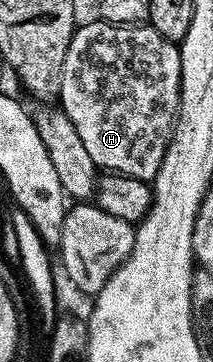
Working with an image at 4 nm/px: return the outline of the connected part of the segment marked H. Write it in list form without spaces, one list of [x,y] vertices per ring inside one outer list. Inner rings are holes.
[[[97,22],[83,27],[81,24],[68,45],[60,110],[76,125],[76,133],[80,133],[80,141],[84,141],[84,149],[88,149],[95,167],[106,173],[153,181],[177,121],[181,85],[179,44],[169,43],[149,25]]]

